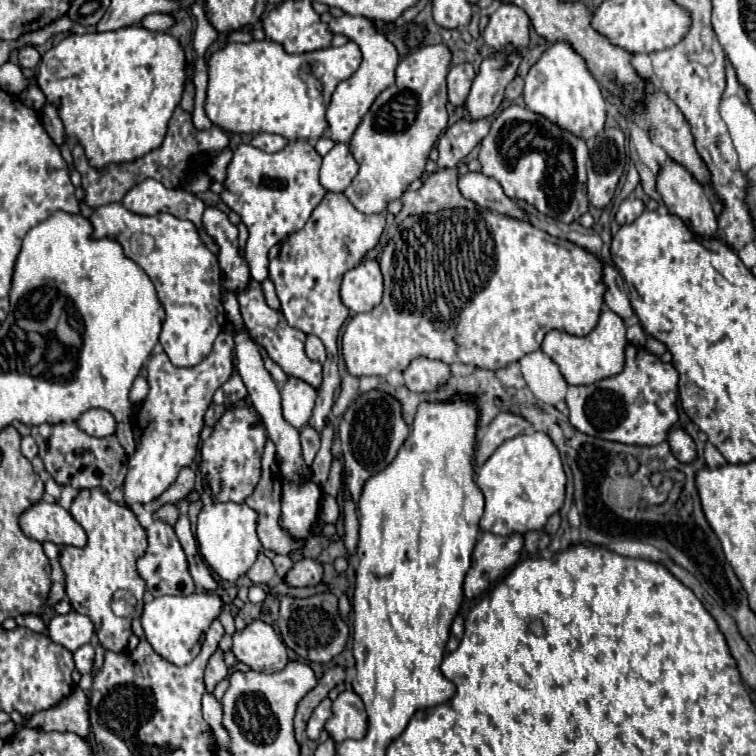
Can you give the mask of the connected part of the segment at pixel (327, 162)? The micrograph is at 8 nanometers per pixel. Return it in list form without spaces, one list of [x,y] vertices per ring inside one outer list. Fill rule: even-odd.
[[[336,144],[322,160],[320,182],[326,192],[344,192],[356,174],[358,162],[354,160],[348,144]]]

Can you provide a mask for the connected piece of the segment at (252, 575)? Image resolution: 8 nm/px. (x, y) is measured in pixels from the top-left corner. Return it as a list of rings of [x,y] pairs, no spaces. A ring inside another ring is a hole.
[[[262,552],[258,554],[258,560],[256,564],[250,568],[248,572],[248,578],[254,580],[254,584],[268,584],[270,580],[276,578],[276,570],[272,566],[272,560],[266,558]]]

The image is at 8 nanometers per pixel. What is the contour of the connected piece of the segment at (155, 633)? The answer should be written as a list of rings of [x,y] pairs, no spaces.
[[[194,592],[190,596],[160,596],[154,598],[152,602],[144,604],[142,612],[142,628],[144,636],[154,648],[156,654],[160,654],[164,660],[176,664],[176,666],[186,666],[190,664],[202,646],[202,636],[212,624],[212,620],[218,618],[224,602],[210,592]]]

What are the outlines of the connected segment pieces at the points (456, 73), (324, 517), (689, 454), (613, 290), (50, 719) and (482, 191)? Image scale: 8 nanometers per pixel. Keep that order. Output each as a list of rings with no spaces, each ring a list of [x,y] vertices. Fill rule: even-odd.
[[[470,62],[456,64],[450,68],[446,82],[448,82],[448,102],[452,106],[462,106],[462,108],[466,106],[472,80],[474,80],[474,68]]]
[[[326,494],[326,496],[322,498],[320,520],[322,520],[322,522],[326,522],[326,524],[336,524],[338,516],[340,516],[340,510],[338,510],[338,504],[336,504],[336,500],[334,500],[332,496],[328,496],[328,494]]]
[[[672,430],[668,436],[668,442],[670,442],[672,454],[676,454],[676,458],[682,464],[690,464],[696,460],[696,444],[684,430]]]
[[[604,264],[604,282],[608,286],[608,292],[606,292],[606,306],[618,314],[622,320],[628,320],[634,310],[630,306],[630,300],[628,300],[628,290],[626,290],[626,284],[620,276],[620,272],[608,264]]]
[[[74,688],[68,698],[58,702],[54,708],[36,712],[28,720],[28,728],[38,728],[44,732],[74,732],[82,738],[88,732],[86,722],[86,694],[82,688]]]
[[[468,172],[458,178],[458,190],[464,198],[476,202],[478,206],[500,212],[500,214],[510,214],[520,218],[524,212],[518,208],[516,202],[512,202],[504,190],[500,190],[500,184],[482,172]]]

